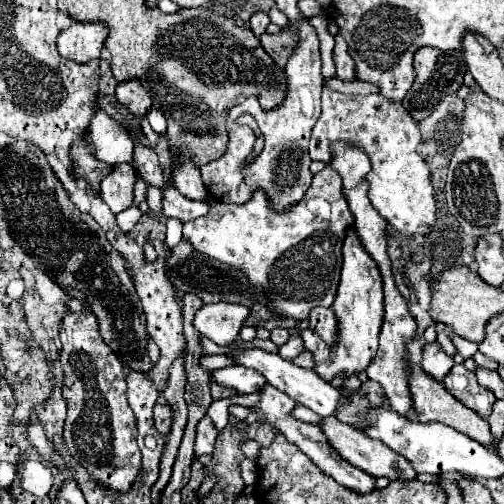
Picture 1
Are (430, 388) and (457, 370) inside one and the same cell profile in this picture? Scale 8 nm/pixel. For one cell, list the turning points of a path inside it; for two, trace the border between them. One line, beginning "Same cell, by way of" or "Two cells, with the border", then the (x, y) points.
Two cells, with the border (443, 382), (446, 391), (452, 397), (455, 397), (460, 403), (475, 411), (482, 419), (488, 420)

